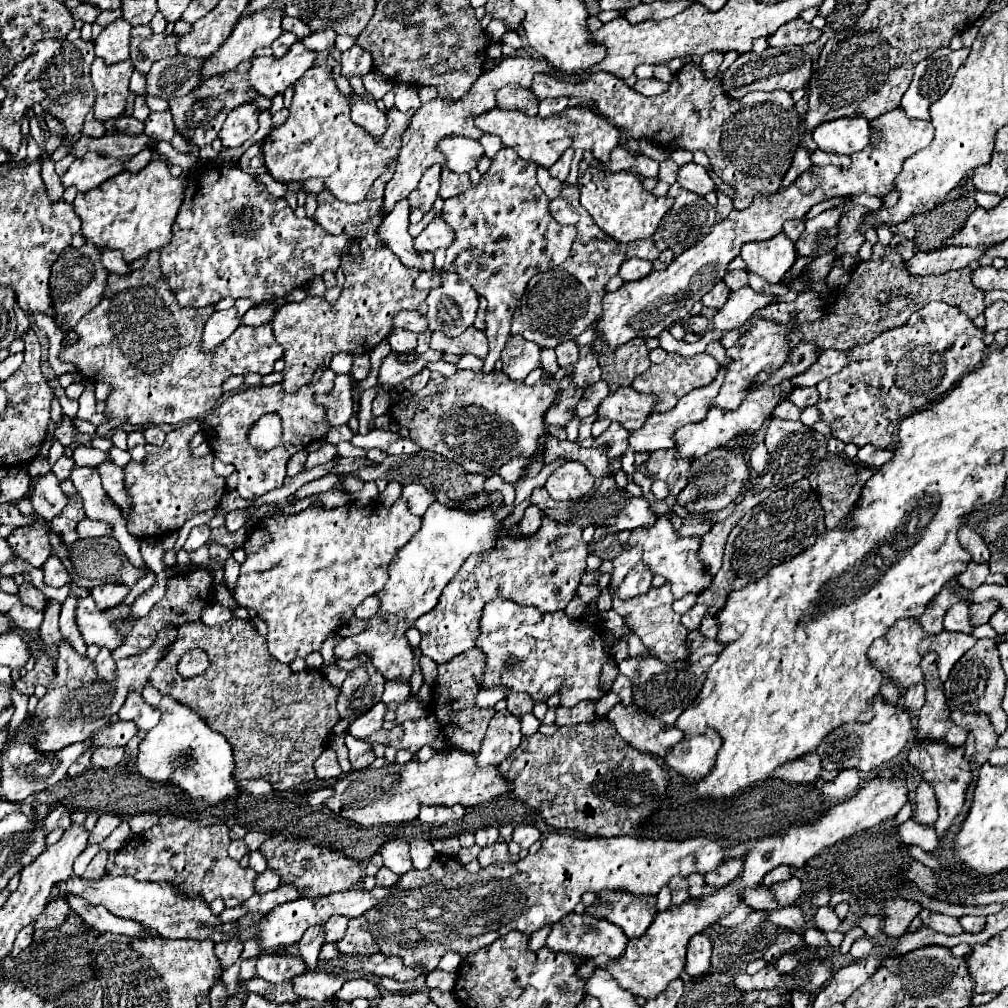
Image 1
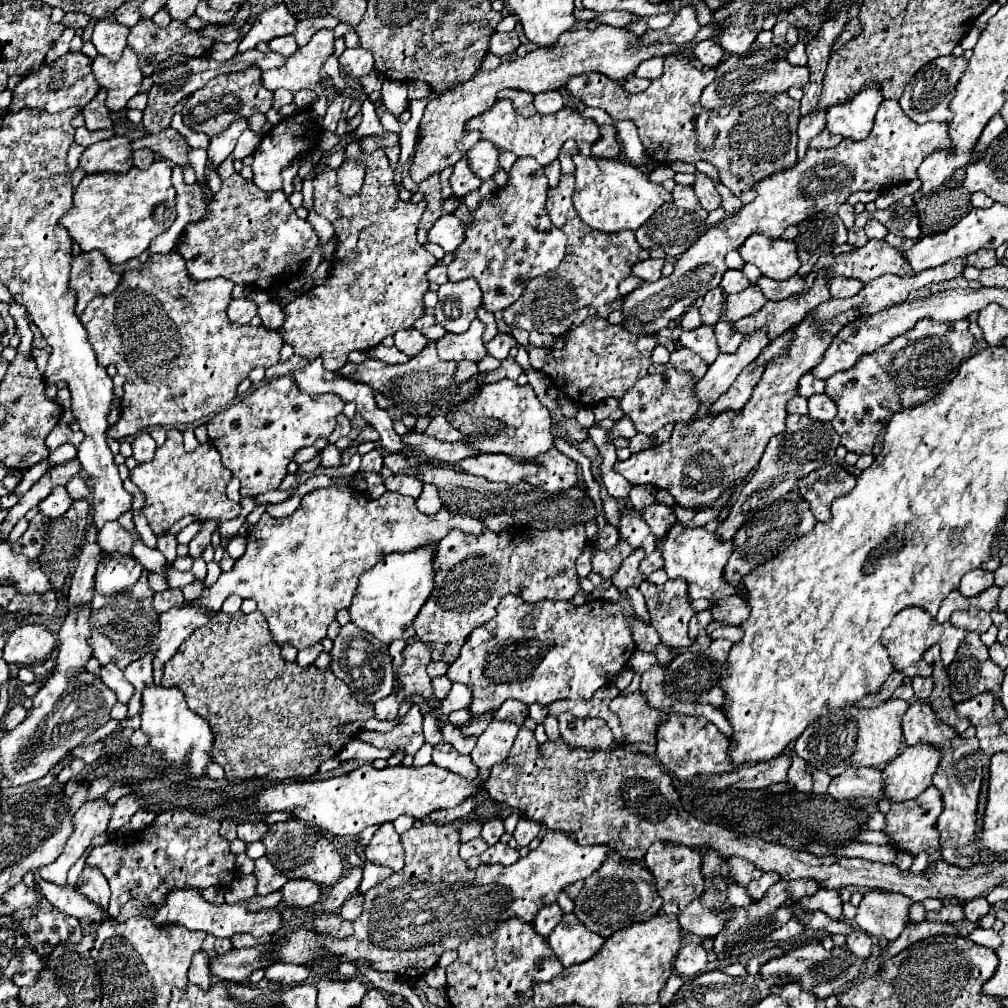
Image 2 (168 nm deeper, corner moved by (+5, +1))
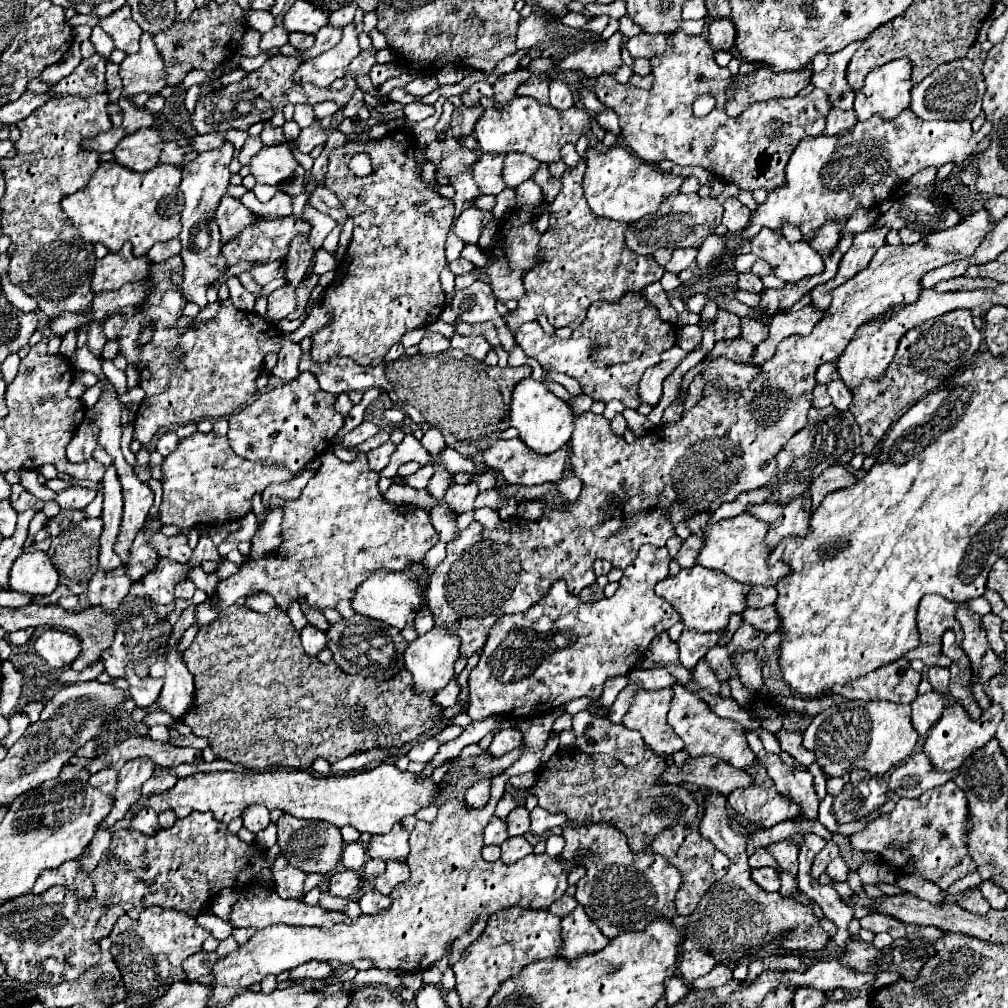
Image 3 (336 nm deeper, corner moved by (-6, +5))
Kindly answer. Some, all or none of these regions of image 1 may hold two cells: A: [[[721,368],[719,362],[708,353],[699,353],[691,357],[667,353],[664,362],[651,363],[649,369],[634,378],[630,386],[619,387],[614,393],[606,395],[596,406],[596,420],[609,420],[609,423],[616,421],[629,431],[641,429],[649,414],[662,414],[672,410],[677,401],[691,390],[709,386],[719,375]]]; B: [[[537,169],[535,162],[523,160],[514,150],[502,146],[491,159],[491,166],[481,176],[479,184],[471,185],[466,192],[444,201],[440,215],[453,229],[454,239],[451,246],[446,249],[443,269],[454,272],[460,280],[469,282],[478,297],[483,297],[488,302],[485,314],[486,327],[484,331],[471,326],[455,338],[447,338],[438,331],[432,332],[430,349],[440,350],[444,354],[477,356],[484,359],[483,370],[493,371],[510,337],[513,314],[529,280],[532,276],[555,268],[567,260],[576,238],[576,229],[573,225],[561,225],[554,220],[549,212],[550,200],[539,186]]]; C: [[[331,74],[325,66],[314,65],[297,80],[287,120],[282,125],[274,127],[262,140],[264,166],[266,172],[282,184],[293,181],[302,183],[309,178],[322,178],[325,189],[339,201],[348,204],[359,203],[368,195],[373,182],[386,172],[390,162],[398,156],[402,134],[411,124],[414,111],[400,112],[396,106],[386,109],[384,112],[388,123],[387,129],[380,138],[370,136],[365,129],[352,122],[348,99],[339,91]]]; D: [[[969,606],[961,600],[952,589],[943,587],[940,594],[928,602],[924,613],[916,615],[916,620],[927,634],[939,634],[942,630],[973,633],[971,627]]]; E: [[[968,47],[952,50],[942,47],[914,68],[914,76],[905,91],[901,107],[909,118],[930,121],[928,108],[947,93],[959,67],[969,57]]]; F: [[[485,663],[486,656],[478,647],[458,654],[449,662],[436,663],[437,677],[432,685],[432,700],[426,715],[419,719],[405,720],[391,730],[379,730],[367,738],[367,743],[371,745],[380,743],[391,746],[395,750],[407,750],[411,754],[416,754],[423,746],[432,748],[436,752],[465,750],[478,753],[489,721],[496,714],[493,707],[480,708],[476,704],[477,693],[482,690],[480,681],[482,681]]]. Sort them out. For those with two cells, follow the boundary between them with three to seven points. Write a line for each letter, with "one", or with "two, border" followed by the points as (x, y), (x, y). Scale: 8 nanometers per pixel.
A: two, border (629, 386), (641, 393), (650, 393), (655, 398), (652, 412)
B: two, border (484, 331), (485, 337), (488, 340), (488, 349), (484, 359)
C: one
D: two, border (961, 600), (953, 603), (946, 610), (942, 617), (944, 628)
E: one
F: one

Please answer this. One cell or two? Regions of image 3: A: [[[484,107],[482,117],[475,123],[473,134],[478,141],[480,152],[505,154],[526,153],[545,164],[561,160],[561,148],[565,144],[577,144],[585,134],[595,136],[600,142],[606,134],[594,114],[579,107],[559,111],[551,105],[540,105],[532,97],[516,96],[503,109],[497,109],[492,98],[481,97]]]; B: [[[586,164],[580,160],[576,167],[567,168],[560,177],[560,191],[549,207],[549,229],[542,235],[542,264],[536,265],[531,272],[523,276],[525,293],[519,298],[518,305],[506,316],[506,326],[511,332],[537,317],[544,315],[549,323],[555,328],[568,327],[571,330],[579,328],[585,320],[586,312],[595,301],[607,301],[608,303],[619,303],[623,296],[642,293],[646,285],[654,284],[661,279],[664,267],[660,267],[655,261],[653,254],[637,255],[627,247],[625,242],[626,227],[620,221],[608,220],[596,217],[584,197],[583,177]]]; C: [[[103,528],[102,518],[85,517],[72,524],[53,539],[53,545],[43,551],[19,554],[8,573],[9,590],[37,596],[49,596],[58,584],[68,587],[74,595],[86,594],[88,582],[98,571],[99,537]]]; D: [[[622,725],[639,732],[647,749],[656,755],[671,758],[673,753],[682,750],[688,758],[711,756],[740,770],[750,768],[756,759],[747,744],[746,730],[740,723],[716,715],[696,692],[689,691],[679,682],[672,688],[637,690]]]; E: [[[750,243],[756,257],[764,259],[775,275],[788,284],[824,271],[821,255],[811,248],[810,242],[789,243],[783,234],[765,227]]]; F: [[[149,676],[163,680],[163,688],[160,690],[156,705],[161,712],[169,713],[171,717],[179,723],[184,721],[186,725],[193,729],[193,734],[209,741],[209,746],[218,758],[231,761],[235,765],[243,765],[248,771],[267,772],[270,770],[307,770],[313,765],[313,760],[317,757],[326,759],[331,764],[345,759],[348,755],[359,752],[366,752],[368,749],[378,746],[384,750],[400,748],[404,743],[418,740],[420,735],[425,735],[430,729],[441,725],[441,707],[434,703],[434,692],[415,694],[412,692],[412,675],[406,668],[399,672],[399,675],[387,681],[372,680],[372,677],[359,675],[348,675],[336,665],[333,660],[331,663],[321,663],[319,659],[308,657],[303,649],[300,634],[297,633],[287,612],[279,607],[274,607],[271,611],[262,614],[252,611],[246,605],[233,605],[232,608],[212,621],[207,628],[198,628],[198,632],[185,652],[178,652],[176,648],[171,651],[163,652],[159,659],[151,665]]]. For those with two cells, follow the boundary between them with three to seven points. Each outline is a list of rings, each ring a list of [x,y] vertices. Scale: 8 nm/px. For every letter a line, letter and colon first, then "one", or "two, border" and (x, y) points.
A: one
B: one
C: two, border (45, 550), (48, 559), (58, 574), (59, 583)
D: two, border (672, 688), (673, 693), (665, 718), (666, 723), (682, 741), (682, 749)
E: one
F: two, border (181, 653), (182, 663), (193, 676), (195, 689), (194, 708), (183, 720)

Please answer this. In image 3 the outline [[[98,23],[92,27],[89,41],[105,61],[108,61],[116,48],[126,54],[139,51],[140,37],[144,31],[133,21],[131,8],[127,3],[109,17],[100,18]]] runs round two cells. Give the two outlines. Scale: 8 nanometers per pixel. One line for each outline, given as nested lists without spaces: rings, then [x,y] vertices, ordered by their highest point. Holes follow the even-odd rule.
[[[127,3],[109,17],[100,18],[98,23],[99,27],[113,39],[115,48],[126,54],[139,51],[140,37],[144,31],[136,21],[133,21],[131,8]]]
[[[99,24],[92,27],[91,37],[89,41],[93,43],[95,52],[99,53],[99,55],[101,55],[105,61],[108,61],[108,58],[111,55],[112,51],[116,49],[113,44],[113,39],[111,39],[109,35],[107,35],[105,31],[99,27]]]

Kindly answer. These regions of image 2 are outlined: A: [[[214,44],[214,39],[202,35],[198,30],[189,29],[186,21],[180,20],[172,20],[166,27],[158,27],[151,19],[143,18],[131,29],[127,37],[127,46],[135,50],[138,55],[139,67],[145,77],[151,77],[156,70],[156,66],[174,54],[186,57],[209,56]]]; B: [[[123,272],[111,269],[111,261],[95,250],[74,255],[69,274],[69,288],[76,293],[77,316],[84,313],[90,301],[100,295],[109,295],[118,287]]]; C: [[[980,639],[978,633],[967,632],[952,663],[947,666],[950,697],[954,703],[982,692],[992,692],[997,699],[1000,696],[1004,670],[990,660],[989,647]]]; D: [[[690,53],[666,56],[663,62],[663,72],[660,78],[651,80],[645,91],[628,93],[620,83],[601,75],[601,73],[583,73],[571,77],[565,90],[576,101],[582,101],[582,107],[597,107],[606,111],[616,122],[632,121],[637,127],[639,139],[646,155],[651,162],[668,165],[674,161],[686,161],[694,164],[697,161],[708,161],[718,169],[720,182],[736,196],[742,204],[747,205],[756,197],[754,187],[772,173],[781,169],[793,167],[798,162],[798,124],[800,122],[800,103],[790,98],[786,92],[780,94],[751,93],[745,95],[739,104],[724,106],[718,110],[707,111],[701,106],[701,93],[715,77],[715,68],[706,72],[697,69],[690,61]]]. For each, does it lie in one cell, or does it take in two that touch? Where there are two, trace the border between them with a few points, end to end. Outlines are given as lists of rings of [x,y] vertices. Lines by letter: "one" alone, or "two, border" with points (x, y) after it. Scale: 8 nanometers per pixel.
A: one
B: one
C: one
D: one

